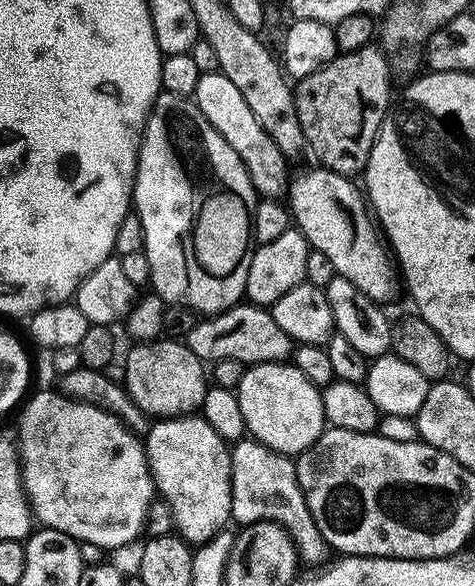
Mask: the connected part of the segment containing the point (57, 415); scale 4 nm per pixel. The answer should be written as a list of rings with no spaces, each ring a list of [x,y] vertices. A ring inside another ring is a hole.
[[[44,389],[34,393],[22,405],[24,414],[20,417],[18,449],[22,454],[26,492],[34,502],[39,522],[70,535],[75,541],[94,543],[106,551],[130,544],[140,532],[145,532],[148,511],[154,504],[154,478],[145,442],[141,438],[139,441],[117,414],[101,405],[77,399],[63,391],[51,393]]]

